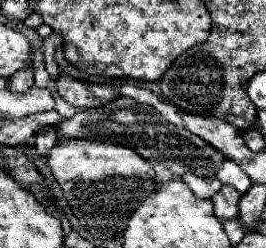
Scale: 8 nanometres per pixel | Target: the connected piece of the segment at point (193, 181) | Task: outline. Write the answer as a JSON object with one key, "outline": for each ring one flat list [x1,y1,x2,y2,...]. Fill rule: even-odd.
{"outline":[[187,172,181,176,183,182,193,190,195,196,199,198,211,198,219,188,221,188,221,182,217,178,213,180,205,180,203,176,197,176,195,172]]}

